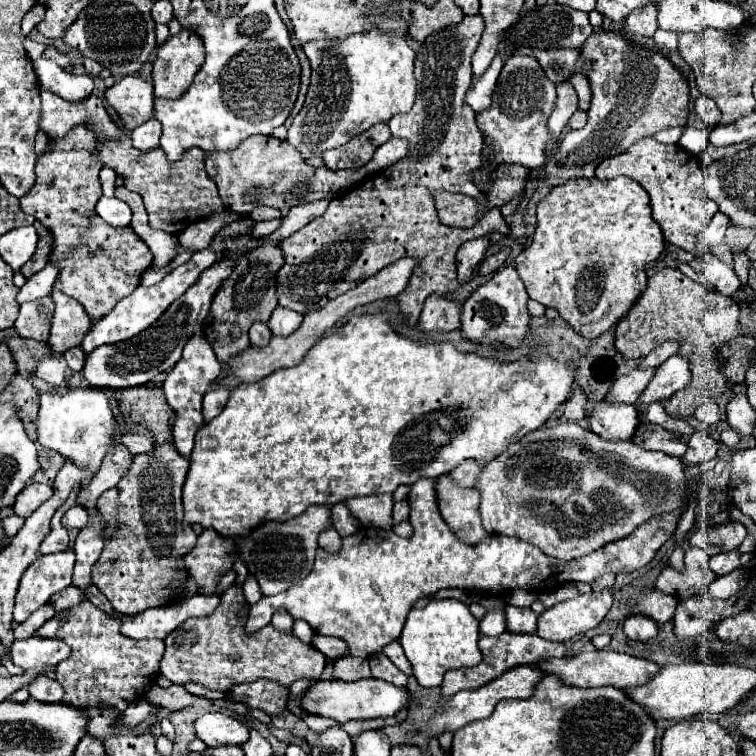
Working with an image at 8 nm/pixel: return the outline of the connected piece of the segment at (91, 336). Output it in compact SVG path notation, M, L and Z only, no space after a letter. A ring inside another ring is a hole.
M206 248L206 250L196 252L196 254L194 254L186 264L182 264L180 268L172 270L172 272L170 272L164 280L160 280L158 284L148 286L148 288L146 288L146 286L138 286L130 296L126 296L124 300L120 300L120 302L116 304L116 308L114 308L108 316L104 316L102 320L98 320L92 324L90 331L82 341L81 347L71 348L64 353L68 368L70 368L72 372L82 372L86 354L91 353L101 345L116 344L118 342L124 342L124 340L130 340L132 336L136 336L136 334L140 334L142 330L146 330L148 326L152 326L152 324L166 312L166 308L168 308L176 298L180 298L180 296L200 278L200 274L202 274L206 268L210 268L214 262L216 262L216 254L212 252L212 248Z

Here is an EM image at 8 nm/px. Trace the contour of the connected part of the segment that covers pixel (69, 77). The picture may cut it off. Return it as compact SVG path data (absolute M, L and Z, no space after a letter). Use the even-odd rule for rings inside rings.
M46 58L34 60L34 70L36 70L40 86L50 88L52 92L62 96L64 100L82 102L94 90L94 82L90 76L68 74L58 64L54 64L52 60L46 60Z

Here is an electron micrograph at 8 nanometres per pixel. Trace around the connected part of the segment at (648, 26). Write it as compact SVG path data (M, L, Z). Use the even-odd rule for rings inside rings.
M646 4L642 8L636 8L626 18L626 34L630 36L652 36L658 30L658 4Z

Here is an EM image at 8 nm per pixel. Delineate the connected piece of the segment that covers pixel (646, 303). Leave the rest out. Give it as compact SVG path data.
M664 268L648 278L648 286L640 300L616 326L614 346L626 360L638 360L666 340L678 342L678 354L688 358L692 380L686 388L670 396L670 400L664 404L664 410L672 418L686 418L696 412L704 398L732 394L734 384L722 372L720 348L722 344L730 342L730 338L740 336L738 314L740 308L730 296L720 296L716 290L706 290L706 286L690 280L676 268Z

